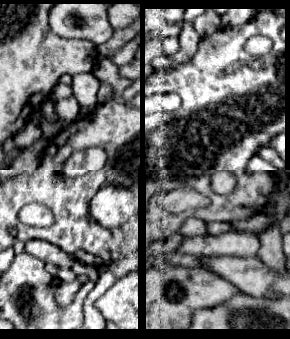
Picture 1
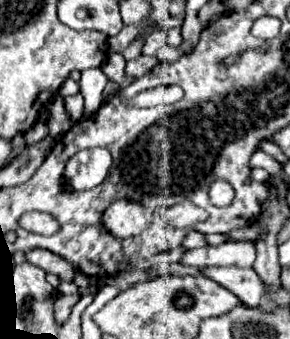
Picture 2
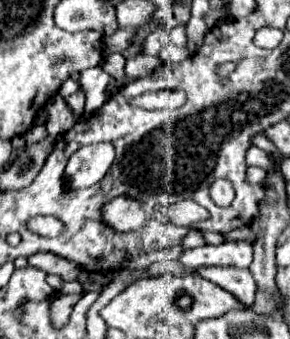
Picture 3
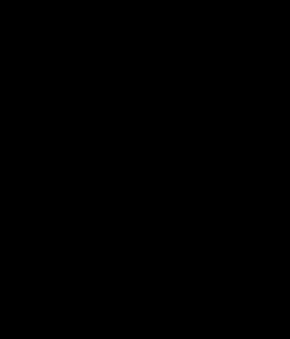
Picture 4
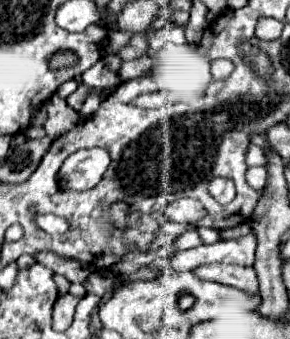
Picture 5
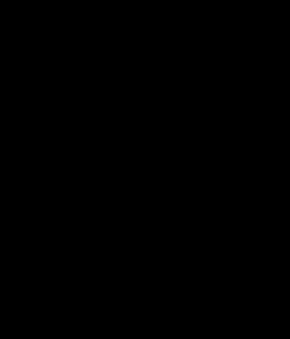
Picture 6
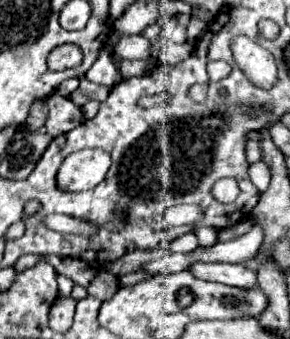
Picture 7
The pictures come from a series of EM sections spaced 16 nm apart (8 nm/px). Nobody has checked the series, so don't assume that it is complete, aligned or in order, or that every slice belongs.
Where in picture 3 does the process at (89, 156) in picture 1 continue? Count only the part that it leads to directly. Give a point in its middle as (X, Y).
(90, 165)

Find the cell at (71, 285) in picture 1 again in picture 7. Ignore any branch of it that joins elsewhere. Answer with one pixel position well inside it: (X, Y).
(63, 311)

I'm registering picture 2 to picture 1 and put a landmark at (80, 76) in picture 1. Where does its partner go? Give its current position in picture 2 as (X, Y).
(88, 73)

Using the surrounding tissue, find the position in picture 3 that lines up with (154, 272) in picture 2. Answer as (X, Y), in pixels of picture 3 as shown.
(156, 270)

